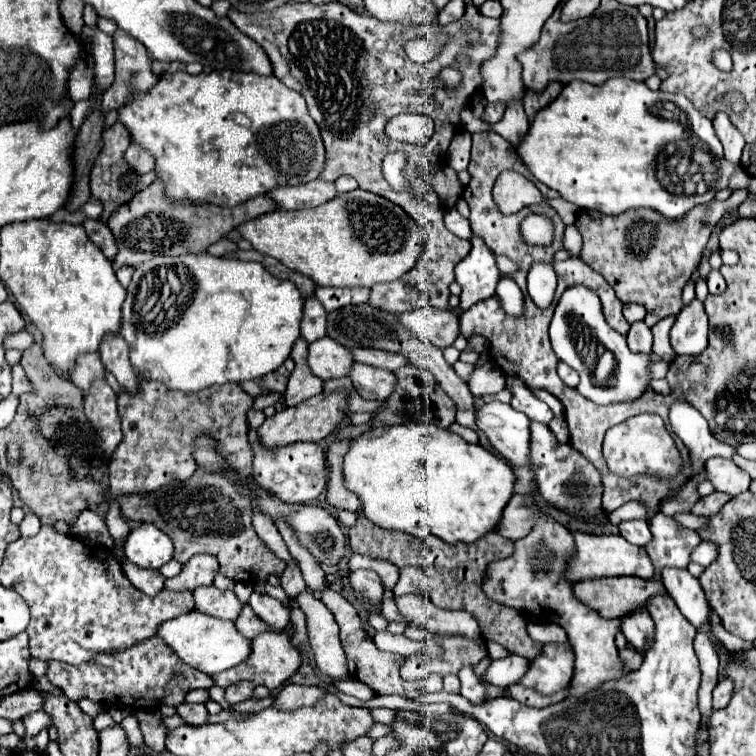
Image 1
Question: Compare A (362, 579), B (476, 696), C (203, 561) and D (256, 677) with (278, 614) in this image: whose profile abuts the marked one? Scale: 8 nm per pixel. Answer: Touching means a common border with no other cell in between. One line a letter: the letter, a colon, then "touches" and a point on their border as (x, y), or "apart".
A: apart
B: apart
C: apart
D: touches (277, 631)

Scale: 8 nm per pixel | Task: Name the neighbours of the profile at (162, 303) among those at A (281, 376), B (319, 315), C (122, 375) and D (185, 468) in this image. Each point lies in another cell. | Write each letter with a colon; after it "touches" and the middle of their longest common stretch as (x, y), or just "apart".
A: touches (274, 370)
B: touches (301, 317)
C: touches (129, 356)
D: touches (186, 391)

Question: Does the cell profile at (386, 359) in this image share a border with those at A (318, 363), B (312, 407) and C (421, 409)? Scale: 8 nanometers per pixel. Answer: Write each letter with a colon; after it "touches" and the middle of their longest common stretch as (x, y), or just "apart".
A: touches (351, 355)
B: apart
C: touches (400, 367)

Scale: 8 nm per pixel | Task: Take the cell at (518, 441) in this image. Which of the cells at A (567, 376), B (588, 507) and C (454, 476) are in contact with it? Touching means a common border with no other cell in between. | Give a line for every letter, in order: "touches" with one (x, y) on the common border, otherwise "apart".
A: apart
B: touches (527, 459)
C: touches (511, 466)

